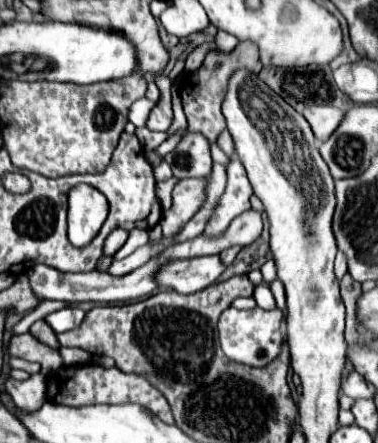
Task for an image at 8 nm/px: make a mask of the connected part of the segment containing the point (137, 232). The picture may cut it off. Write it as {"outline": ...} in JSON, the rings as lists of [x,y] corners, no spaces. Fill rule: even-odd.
{"outline":[[[133,229],[133,231],[129,233],[129,239],[125,241],[123,249],[119,249],[119,251],[113,255],[113,259],[123,259],[123,257],[131,255],[137,247],[145,245],[147,241],[149,241],[149,237],[147,237],[147,231],[145,231],[145,229]]]}

